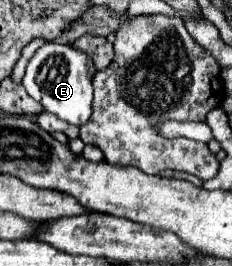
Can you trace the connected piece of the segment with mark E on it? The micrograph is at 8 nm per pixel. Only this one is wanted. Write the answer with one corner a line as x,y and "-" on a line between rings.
44,44
36,50
30,58
22,84
26,86
28,94
36,98
48,112
60,116
68,124
82,126
92,116
92,76
96,68
92,60
72,48
70,44

